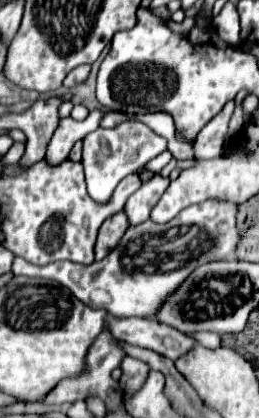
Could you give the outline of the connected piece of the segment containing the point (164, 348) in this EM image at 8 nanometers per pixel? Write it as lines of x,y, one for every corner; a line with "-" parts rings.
108,317
106,321
116,339
136,347
152,349
168,359
178,359
186,355
190,349
194,349
196,345
196,341
188,333
170,329
168,325
162,325
160,321
154,321
154,319

